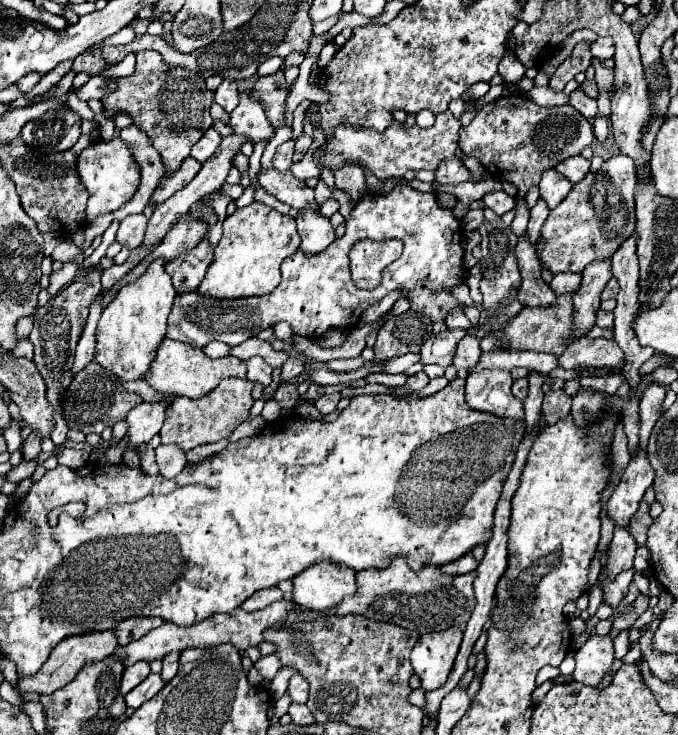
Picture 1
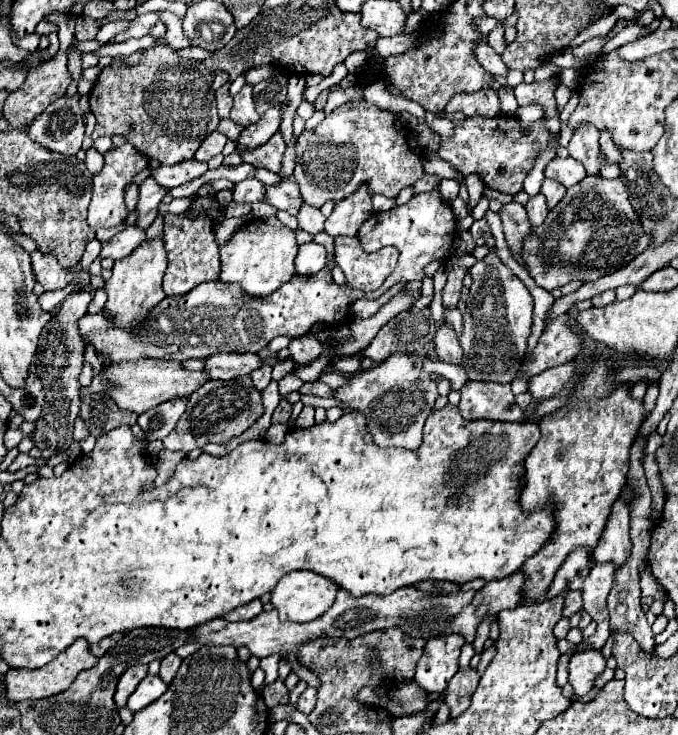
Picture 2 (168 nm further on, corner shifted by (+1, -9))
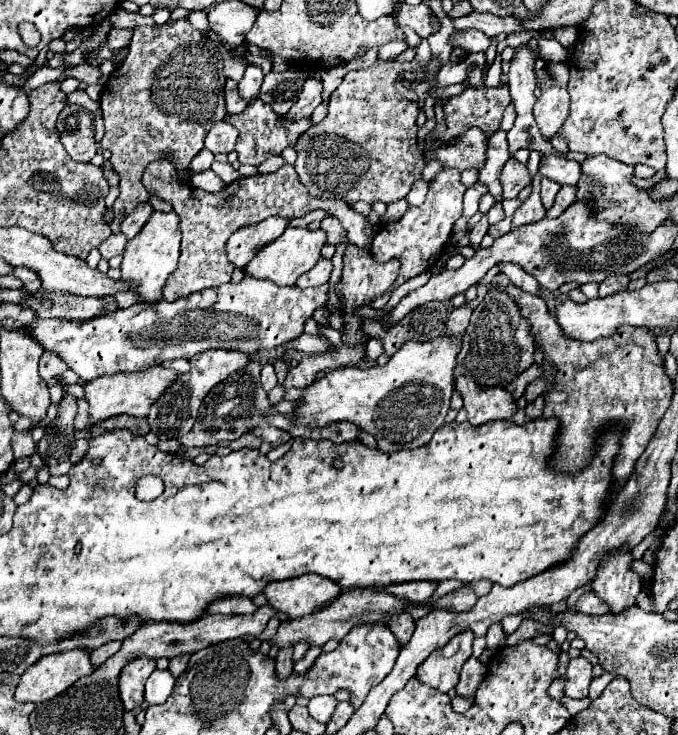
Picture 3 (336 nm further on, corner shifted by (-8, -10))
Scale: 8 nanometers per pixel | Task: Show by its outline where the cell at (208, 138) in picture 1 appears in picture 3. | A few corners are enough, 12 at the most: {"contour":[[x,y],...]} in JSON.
{"contour":[[226,120],[214,122],[206,148],[214,154],[234,150],[238,130]]}

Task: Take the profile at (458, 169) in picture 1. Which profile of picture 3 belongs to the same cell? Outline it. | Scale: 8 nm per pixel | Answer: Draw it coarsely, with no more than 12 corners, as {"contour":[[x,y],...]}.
{"contour":[[416,180],[406,202],[420,206],[426,198],[428,182]]}

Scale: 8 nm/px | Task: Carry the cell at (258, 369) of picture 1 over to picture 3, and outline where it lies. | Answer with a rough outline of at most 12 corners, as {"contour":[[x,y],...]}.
{"contour":[[272,364],[262,368],[260,380],[266,392],[278,384]]}

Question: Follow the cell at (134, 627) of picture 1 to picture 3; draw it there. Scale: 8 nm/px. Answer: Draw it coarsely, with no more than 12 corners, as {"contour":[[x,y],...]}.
{"contour":[[108,642],[90,654],[94,666],[106,662],[120,642]]}

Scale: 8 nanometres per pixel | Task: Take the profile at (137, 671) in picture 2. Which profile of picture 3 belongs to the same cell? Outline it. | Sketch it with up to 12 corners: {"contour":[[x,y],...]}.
{"contour":[[136,658],[124,666],[118,692],[124,710],[140,708],[144,684],[156,660]]}

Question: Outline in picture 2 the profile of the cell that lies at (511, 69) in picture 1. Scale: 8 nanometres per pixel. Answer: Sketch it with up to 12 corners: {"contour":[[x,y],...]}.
{"contour":[[489,43],[475,47],[475,57],[489,73],[507,77],[507,65]]}

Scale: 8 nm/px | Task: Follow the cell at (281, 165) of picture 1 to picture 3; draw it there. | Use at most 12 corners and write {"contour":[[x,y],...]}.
{"contour":[[260,100],[226,120],[240,164],[294,146],[310,118],[286,120]]}

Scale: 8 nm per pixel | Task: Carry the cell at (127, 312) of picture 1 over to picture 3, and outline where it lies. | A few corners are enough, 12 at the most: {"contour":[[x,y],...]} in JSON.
{"contour":[[154,212],[128,240],[122,280],[162,300],[180,256],[180,218]]}

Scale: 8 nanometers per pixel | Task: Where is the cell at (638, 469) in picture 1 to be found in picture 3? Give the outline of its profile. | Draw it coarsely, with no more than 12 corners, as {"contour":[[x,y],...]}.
{"contour":[[628,548],[602,560],[592,590],[612,614],[642,590]]}

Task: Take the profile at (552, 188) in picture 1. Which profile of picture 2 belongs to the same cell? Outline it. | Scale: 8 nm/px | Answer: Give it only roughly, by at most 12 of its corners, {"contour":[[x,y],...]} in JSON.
{"contour":[[545,179],[541,193],[553,209],[567,189],[555,179]]}

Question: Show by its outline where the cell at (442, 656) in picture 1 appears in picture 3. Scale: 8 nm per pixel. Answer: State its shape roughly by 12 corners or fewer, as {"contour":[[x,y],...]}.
{"contour":[[456,634],[422,662],[416,678],[440,692],[454,688],[472,656],[474,634]]}

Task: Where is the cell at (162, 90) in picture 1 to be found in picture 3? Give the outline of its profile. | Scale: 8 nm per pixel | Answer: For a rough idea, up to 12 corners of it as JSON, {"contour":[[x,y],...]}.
{"contour":[[188,20],[136,26],[102,88],[120,176],[113,233],[144,168],[184,170],[226,116],[222,54]]}

